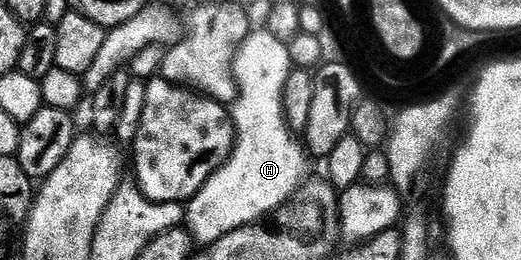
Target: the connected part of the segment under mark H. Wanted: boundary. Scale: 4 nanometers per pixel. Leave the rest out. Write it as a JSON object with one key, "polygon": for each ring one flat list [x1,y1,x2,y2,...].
{"polygon":[[267,28,251,31,236,53,234,76,238,93,236,101,230,106,232,124,236,128,236,144,228,159,213,172,210,180,206,180,206,184,187,203,186,226,197,243,211,244,236,229,259,223,263,214,271,215,279,210,301,185,305,177,303,174,306,154,301,143,292,139,295,137,293,131,288,128,282,108,282,88,286,88,286,76,290,76,293,68,289,45,272,36]]}

